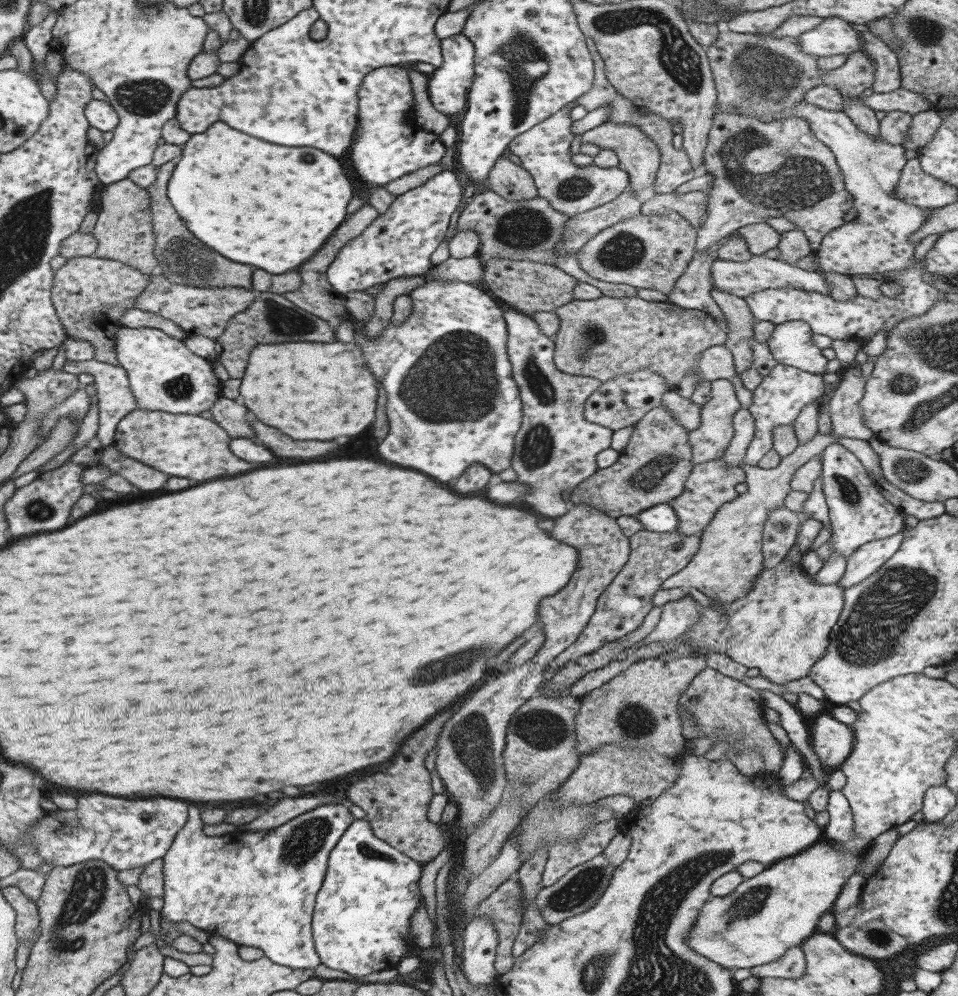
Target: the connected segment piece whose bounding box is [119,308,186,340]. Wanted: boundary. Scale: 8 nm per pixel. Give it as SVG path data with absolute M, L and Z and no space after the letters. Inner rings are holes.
M133 308L123 311L123 314L119 317L119 326L127 328L156 328L177 340L183 340L186 336L185 332L177 324L173 324L171 320L165 320L165 318L161 318L161 316L153 314L153 312L145 312L145 310Z

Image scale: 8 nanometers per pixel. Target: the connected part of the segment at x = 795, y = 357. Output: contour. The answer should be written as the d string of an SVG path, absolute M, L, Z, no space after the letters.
M783 321L775 325L766 344L779 364L813 374L823 374L827 372L828 360L821 355L821 349L811 342L811 334L810 326L803 321Z

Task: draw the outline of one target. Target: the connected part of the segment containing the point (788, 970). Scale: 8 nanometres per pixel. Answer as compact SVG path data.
M801 946L787 948L781 957L749 969L751 977L762 980L763 978L798 979L804 976L805 958Z

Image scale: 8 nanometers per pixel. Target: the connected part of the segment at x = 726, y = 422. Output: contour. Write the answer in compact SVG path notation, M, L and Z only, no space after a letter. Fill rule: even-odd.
M717 379L711 381L710 397L705 404L701 405L698 426L687 432L687 440L691 445L691 463L699 464L722 456L733 436L733 415L740 407L734 394L733 384L730 384L729 380Z

